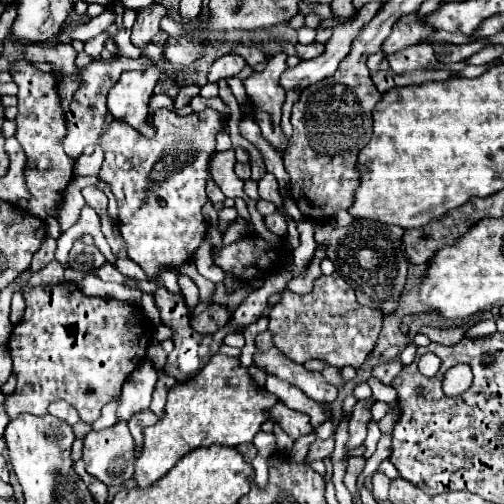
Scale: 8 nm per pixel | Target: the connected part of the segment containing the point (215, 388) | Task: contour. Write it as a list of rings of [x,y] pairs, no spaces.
[[[214,354],[210,362],[190,380],[176,384],[168,392],[168,402],[164,414],[154,426],[144,428],[144,448],[136,460],[134,482],[138,488],[148,488],[158,482],[166,472],[188,452],[222,444],[238,446],[252,442],[262,422],[266,420],[266,408],[276,404],[276,396],[270,392],[260,392],[256,382],[250,378],[248,370],[240,366],[238,358],[224,354]]]

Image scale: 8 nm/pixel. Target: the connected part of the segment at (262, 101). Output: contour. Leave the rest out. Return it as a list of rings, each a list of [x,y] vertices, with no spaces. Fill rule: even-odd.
[[[282,51],[266,62],[266,68],[262,72],[254,72],[244,80],[248,100],[254,106],[254,122],[262,128],[262,136],[278,152],[286,150],[288,146],[288,140],[284,140],[280,130],[284,90],[279,84],[279,78],[288,68],[284,62],[286,59],[287,55]]]

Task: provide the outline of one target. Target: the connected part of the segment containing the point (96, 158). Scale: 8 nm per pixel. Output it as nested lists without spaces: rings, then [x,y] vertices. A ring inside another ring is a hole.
[[[96,146],[96,150],[90,156],[82,154],[74,164],[74,176],[96,176],[100,170],[102,158],[104,158],[104,152],[100,146]]]

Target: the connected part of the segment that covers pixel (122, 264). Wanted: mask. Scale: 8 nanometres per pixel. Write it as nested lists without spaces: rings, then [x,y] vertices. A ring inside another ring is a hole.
[[[118,258],[116,260],[116,268],[118,268],[118,272],[122,272],[124,276],[130,276],[130,278],[136,278],[136,280],[144,280],[146,278],[142,268],[138,268],[130,258]]]

